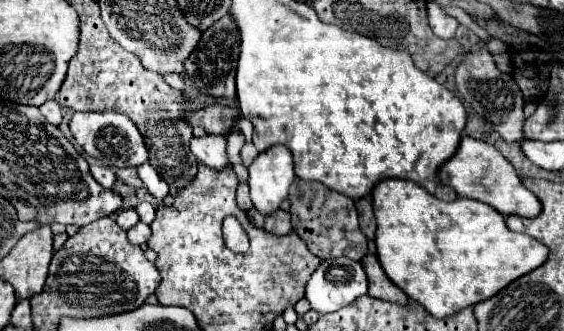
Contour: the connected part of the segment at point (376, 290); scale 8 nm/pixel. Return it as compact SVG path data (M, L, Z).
M365 253L365 257L361 259L361 265L369 279L369 295L373 295L377 299L393 301L393 303L409 301L409 297L397 285L393 285L389 281L389 277L385 275L385 271L379 265L379 259L373 253Z

